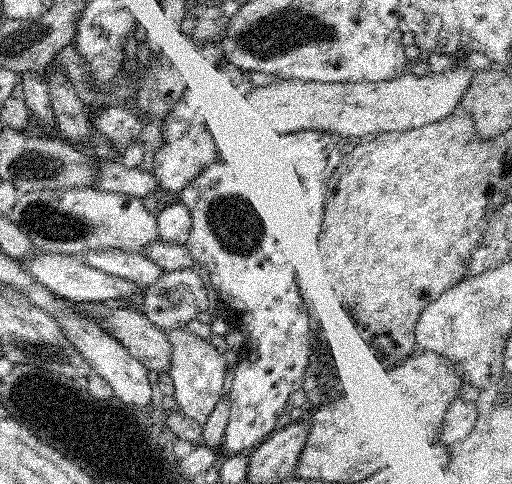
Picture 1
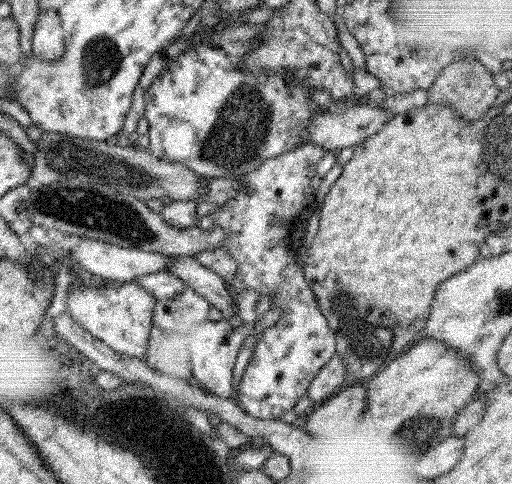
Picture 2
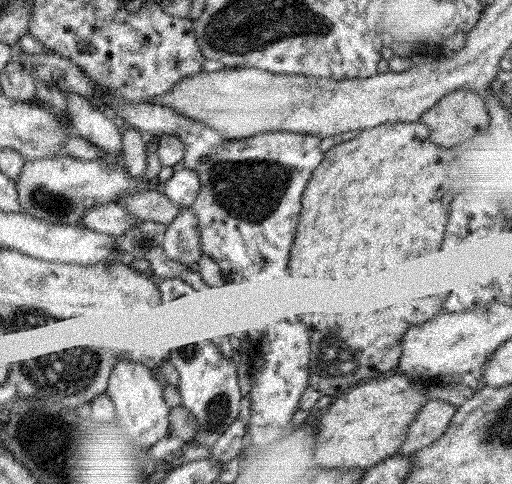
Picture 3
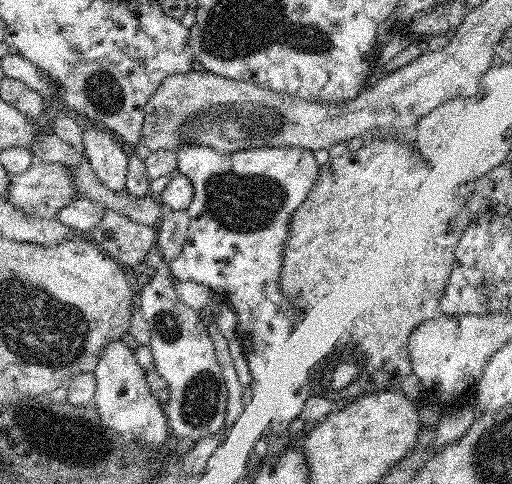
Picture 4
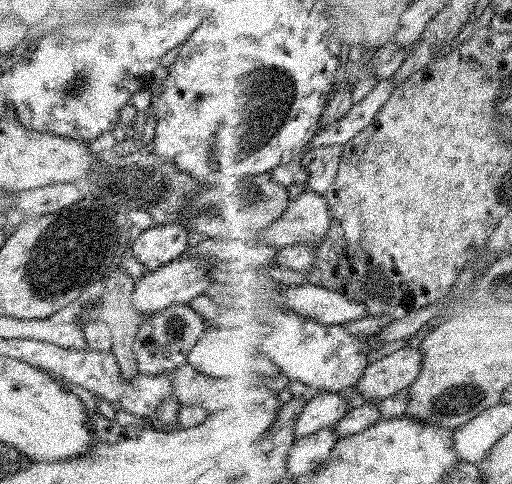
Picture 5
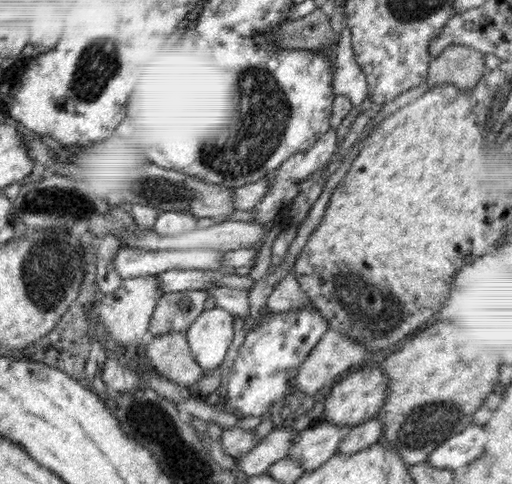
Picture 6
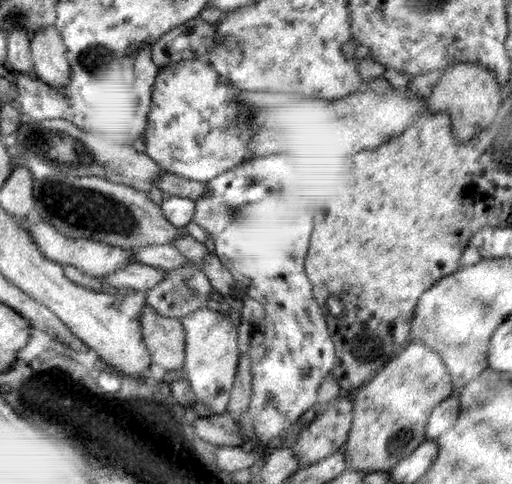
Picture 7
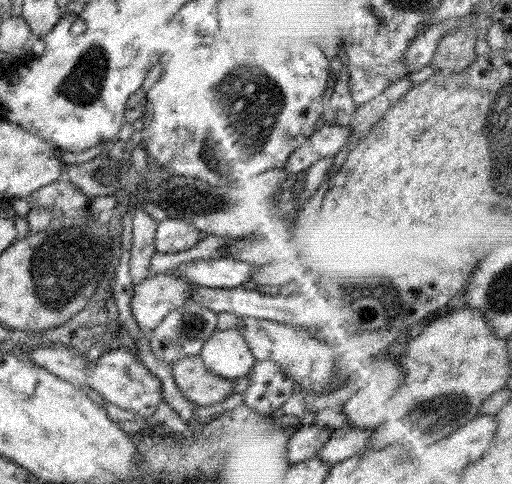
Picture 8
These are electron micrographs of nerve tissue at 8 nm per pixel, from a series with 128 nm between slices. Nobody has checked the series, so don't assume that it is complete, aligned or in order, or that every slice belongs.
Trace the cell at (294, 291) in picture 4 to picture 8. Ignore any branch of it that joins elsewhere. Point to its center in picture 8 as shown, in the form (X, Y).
(433, 188)

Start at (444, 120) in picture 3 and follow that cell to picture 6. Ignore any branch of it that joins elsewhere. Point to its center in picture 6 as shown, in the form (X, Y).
(461, 66)

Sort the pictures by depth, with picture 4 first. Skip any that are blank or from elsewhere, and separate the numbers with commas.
4, 3, 1, 7, 2, 6, 8, 5

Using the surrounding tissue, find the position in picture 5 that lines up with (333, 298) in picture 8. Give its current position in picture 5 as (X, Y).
(346, 299)

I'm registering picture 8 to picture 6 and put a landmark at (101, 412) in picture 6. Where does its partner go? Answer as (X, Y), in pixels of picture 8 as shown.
(102, 420)

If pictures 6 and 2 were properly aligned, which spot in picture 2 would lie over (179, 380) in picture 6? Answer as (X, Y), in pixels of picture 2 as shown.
(185, 384)

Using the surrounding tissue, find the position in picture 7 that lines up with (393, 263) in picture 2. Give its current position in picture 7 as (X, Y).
(391, 263)

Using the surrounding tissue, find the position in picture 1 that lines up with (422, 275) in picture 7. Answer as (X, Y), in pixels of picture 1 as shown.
(439, 271)

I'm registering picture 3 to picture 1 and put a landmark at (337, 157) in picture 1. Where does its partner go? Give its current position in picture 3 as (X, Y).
(317, 160)

